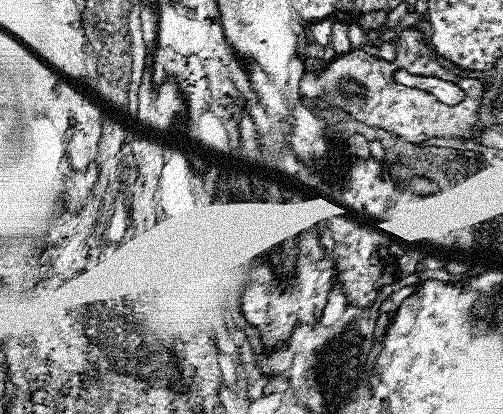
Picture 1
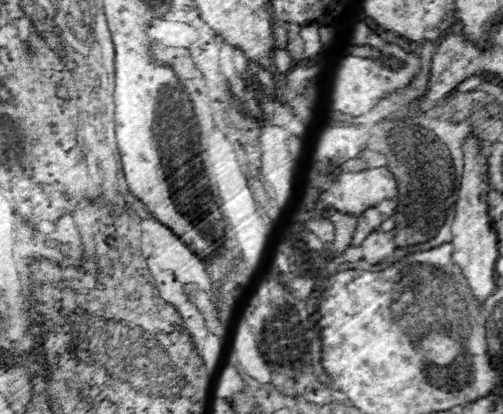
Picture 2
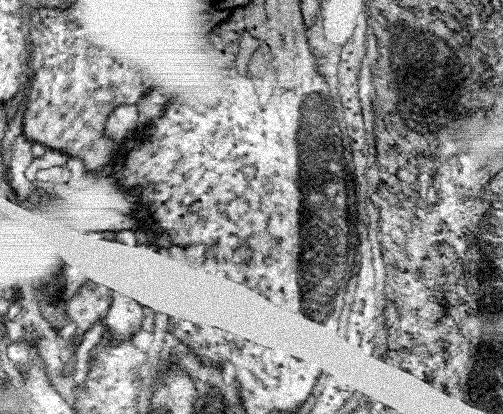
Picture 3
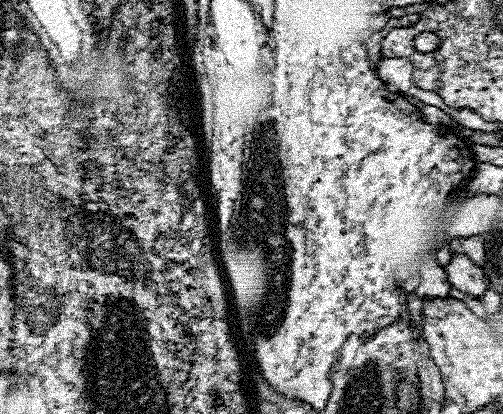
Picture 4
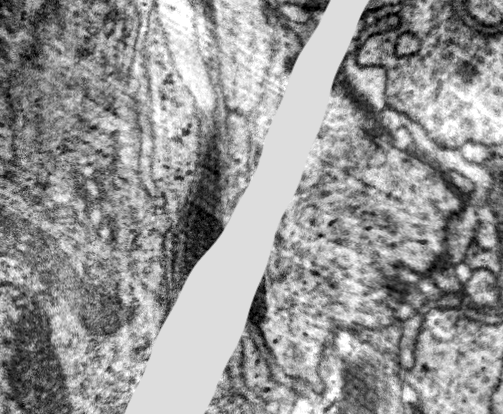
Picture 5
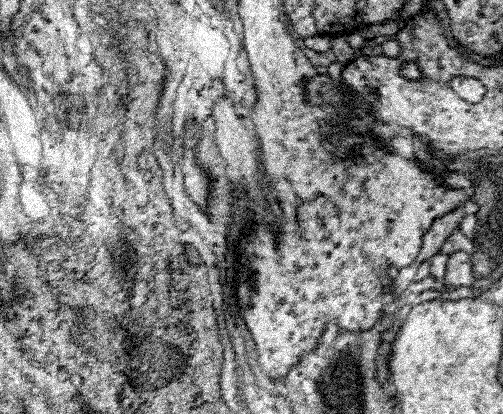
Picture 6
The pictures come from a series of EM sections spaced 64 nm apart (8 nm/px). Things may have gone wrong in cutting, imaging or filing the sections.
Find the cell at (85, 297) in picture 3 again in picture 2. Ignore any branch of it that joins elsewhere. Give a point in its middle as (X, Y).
(380, 246)

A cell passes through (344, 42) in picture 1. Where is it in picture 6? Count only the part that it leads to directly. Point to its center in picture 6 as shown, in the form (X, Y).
(344, 53)

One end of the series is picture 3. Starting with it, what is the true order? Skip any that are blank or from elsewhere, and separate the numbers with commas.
3, 4, 5, 6, 1, 2

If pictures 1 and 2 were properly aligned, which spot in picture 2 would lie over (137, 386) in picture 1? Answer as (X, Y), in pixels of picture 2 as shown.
(132, 391)

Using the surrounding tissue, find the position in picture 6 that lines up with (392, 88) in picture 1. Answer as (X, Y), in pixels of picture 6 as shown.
(409, 90)

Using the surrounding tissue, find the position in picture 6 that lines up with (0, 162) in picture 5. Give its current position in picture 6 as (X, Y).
(51, 229)

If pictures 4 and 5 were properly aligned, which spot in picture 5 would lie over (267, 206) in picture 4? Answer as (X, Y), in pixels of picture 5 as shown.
(212, 200)

